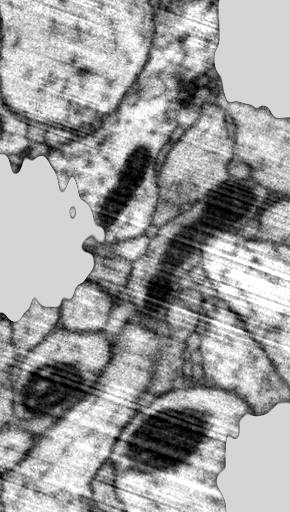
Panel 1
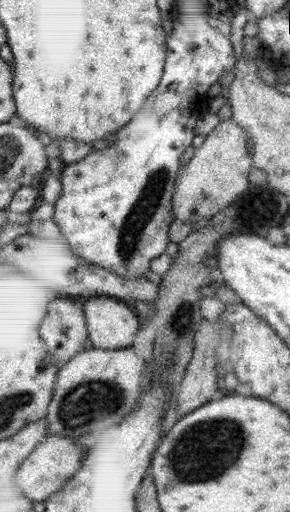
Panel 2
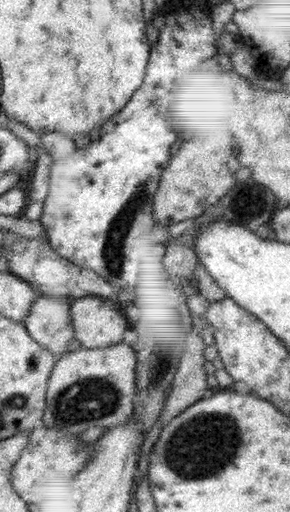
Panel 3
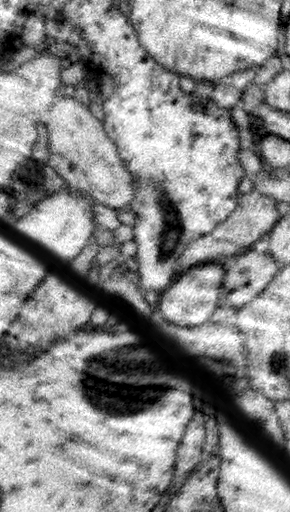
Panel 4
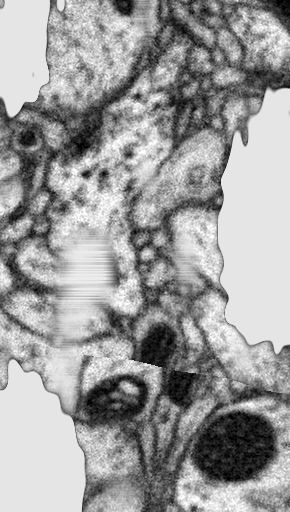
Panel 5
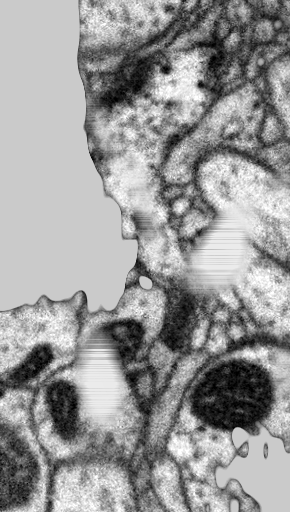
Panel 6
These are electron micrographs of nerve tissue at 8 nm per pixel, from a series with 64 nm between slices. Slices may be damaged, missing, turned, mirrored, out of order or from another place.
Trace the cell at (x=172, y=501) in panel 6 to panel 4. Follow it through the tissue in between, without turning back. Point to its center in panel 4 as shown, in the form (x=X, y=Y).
(x=190, y=449)

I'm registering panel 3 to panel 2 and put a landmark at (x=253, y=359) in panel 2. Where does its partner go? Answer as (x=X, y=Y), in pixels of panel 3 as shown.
(x=244, y=356)

